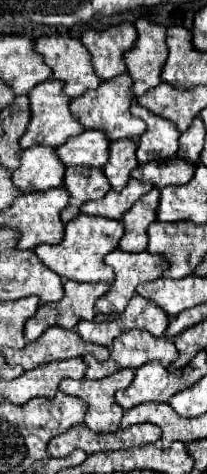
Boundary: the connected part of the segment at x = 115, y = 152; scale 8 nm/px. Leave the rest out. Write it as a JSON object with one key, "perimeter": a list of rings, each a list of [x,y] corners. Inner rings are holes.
{"perimeter":[[[136,139],[112,141],[112,145],[110,145],[110,159],[104,165],[104,173],[106,173],[112,189],[122,191],[126,187],[126,183],[130,181],[130,171],[134,167],[138,167],[136,149],[138,149]]]}

